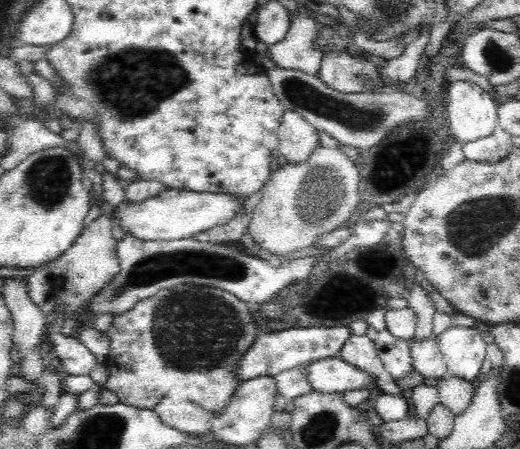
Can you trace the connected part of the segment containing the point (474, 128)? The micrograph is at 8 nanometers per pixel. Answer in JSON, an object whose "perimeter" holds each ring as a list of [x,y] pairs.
{"perimeter":[[[466,80],[448,82],[448,119],[455,142],[464,145],[492,135],[497,124],[497,102],[488,92]]]}

